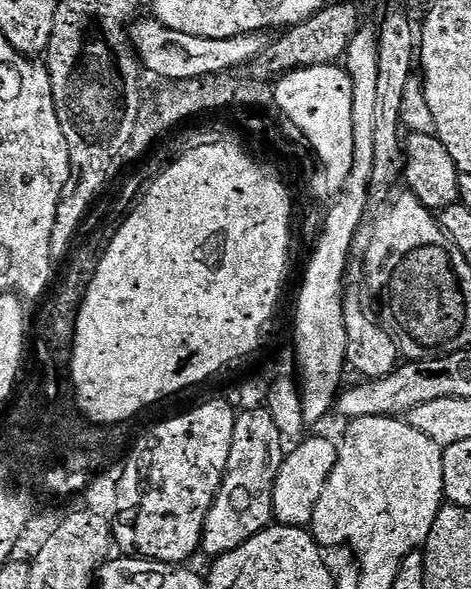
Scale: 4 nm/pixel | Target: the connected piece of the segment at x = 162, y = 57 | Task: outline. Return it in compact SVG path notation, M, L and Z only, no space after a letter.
M157 19L133 22L130 40L138 52L138 60L147 74L155 73L158 77L167 77L167 82L191 81L197 77L217 77L230 75L241 67L249 66L260 51L268 44L266 33L241 33L228 39L204 39L196 35L184 35L182 31L172 31Z

